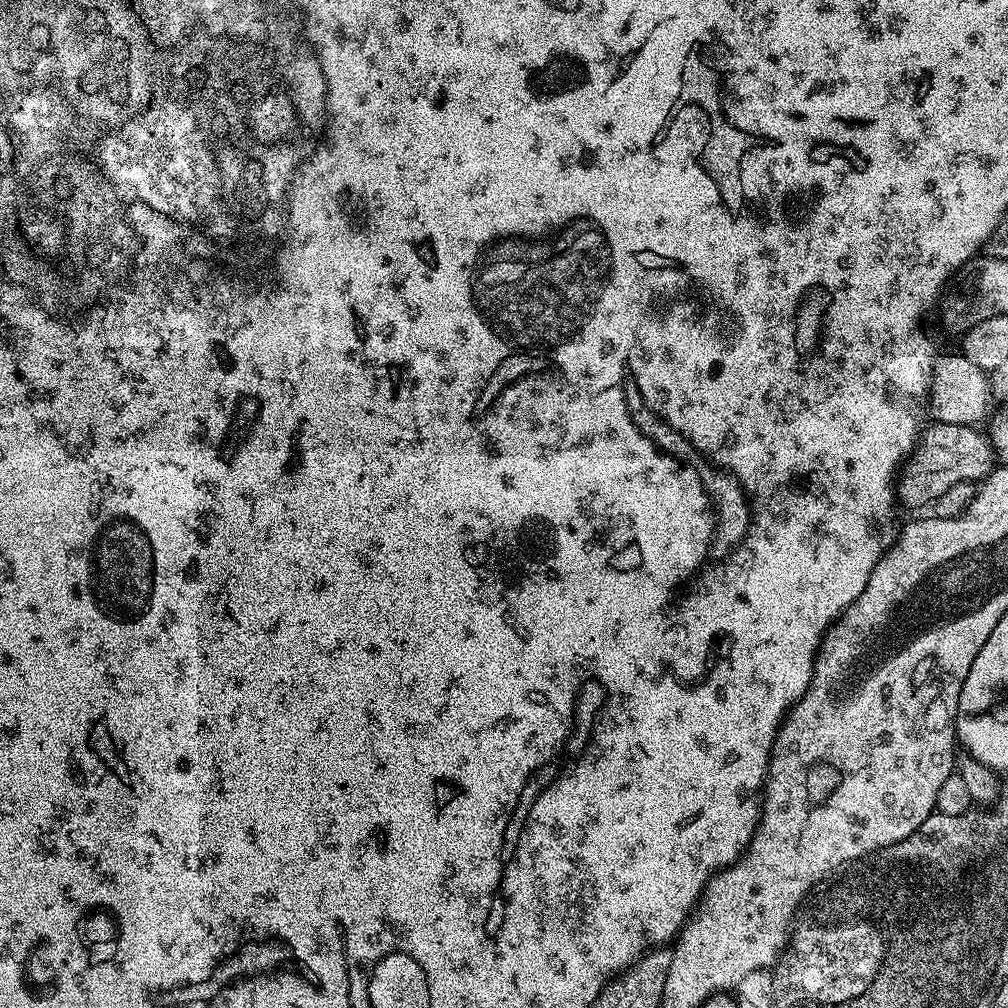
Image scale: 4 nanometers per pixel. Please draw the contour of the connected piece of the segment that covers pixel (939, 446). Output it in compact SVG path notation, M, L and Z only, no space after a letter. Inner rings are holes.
M939 422L933 425L933 428L923 429L922 443L907 457L898 480L901 503L909 504L912 508L920 508L923 504L936 504L958 483L987 481L998 464L998 453L992 447L991 439L985 433L983 436L979 427L970 424L954 426Z

